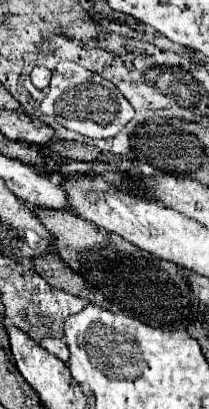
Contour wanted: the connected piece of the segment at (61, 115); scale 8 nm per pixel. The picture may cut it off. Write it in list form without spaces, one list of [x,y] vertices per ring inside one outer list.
[[[61,61],[53,71],[53,77],[49,69],[35,67],[31,71],[31,81],[37,89],[45,89],[49,85],[45,99],[41,101],[41,111],[45,115],[55,117],[55,121],[65,129],[71,129],[91,139],[105,139],[117,135],[135,115],[131,105],[111,81],[71,61]]]

